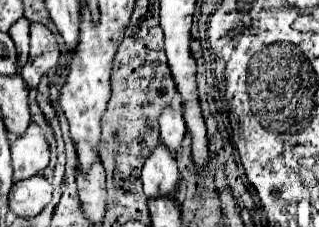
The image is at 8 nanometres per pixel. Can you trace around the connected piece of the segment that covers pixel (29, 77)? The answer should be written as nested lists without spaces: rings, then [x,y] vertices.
[[[32,23],[30,25],[30,59],[22,67],[20,75],[30,89],[36,89],[42,75],[52,69],[60,59],[60,47],[56,37],[46,25]]]

